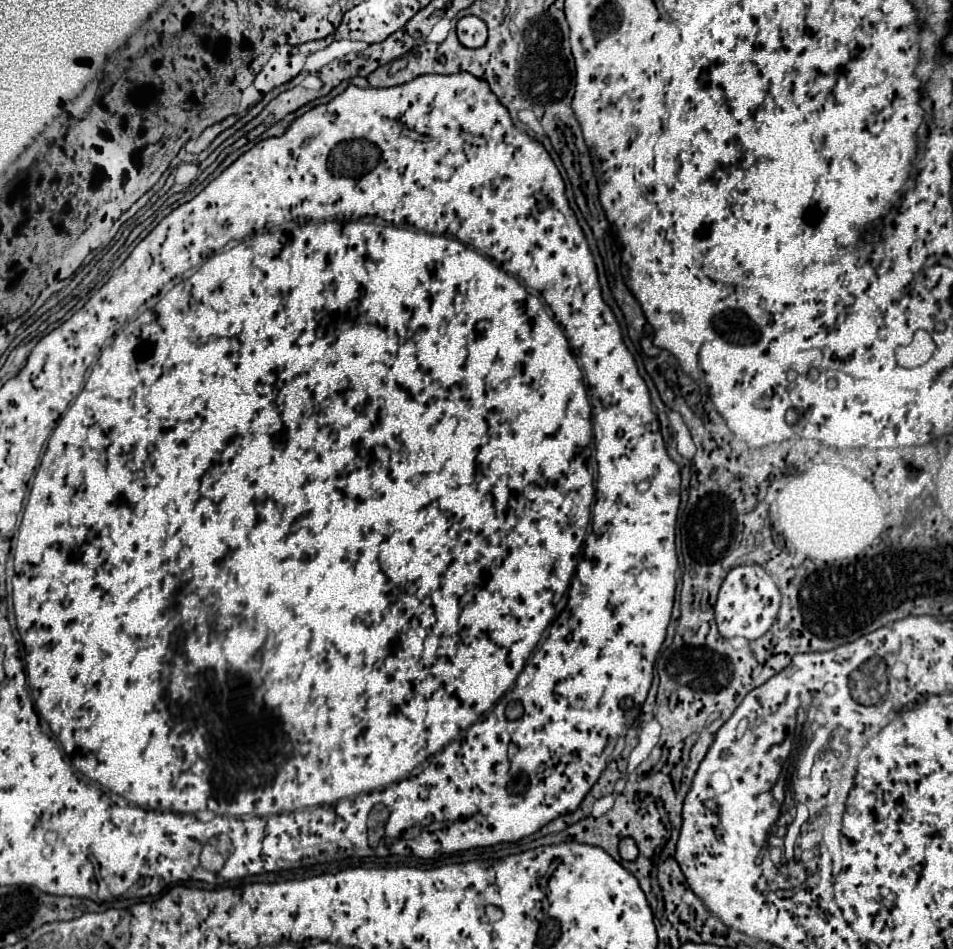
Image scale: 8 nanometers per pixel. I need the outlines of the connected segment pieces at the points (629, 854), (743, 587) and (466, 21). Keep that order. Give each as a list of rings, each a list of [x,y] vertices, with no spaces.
[[[625,837],[625,839],[621,839],[621,843],[619,843],[619,853],[621,853],[621,857],[623,857],[625,861],[633,861],[639,851],[637,851],[635,841],[629,839],[629,837]]]
[[[741,565],[735,567],[727,573],[717,603],[715,603],[715,621],[719,627],[721,637],[731,639],[731,637],[745,637],[745,639],[759,639],[765,635],[777,613],[779,613],[779,603],[781,595],[775,585],[775,581],[765,573],[763,567],[759,565]]]
[[[463,17],[457,23],[457,37],[463,45],[481,47],[487,41],[487,27],[479,17]]]

